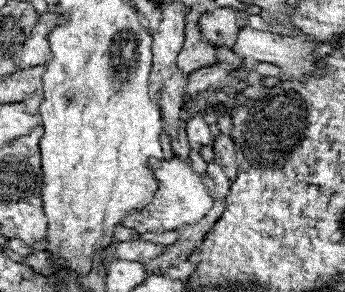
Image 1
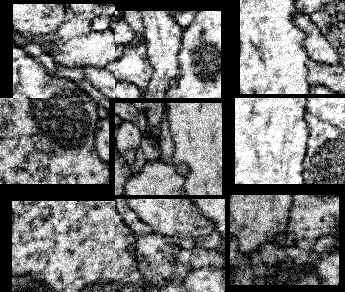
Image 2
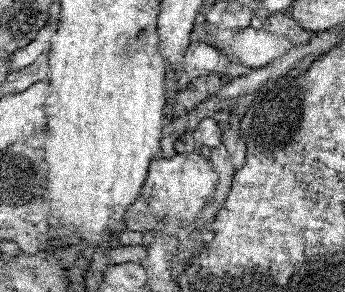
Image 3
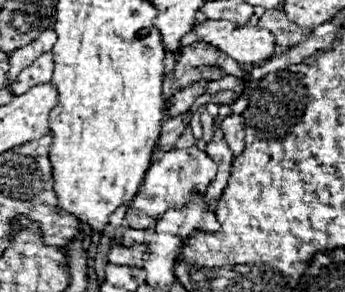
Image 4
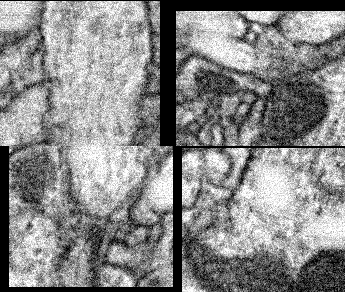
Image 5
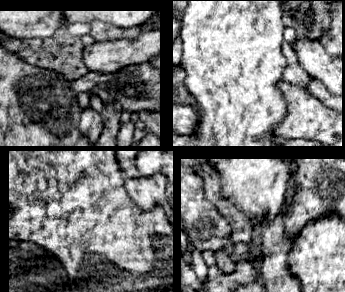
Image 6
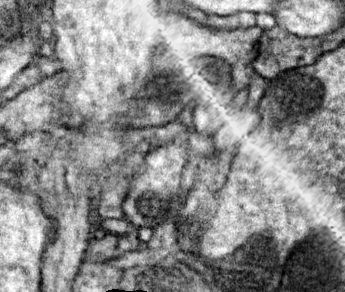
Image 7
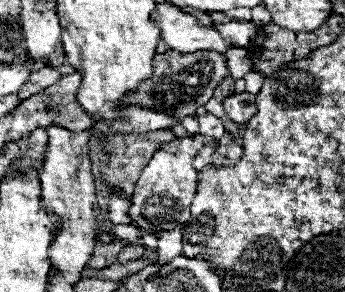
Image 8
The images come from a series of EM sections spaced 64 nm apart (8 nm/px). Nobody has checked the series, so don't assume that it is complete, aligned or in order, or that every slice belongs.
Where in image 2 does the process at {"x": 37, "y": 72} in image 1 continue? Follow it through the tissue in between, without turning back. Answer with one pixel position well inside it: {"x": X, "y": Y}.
{"x": 336, "y": 78}

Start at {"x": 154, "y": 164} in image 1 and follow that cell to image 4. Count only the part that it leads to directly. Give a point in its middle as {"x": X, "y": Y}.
{"x": 167, "y": 184}

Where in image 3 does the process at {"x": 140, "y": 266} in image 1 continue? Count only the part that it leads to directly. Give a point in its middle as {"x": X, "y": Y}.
{"x": 120, "y": 283}

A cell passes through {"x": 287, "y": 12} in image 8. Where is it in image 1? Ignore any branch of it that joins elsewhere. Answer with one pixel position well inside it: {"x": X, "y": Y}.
{"x": 323, "y": 16}

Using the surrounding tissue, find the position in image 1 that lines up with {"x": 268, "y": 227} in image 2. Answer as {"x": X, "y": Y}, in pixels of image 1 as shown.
{"x": 66, "y": 231}

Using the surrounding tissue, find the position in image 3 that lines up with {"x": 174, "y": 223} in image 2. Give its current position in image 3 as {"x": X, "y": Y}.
{"x": 166, "y": 221}

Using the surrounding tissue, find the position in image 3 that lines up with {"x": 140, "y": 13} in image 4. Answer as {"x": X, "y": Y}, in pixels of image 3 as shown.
{"x": 145, "y": 9}

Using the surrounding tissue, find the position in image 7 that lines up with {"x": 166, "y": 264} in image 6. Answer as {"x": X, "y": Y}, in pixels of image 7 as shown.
{"x": 187, "y": 248}

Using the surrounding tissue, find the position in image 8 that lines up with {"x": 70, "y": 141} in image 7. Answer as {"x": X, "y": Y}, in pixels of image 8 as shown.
{"x": 75, "y": 146}

